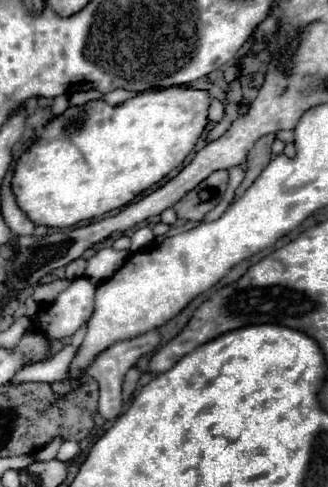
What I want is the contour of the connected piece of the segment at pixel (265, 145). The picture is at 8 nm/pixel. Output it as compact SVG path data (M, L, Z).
M265 136L261 140L257 140L257 144L253 146L253 150L249 152L249 158L247 158L247 174L245 174L245 180L241 182L241 186L235 190L235 198L243 196L243 192L253 184L253 180L261 174L261 170L269 164L271 160L271 144L273 144L275 136Z

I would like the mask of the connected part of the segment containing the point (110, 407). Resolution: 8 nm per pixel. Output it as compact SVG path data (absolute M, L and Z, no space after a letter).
M153 330L153 332L145 332L141 336L135 336L135 338L129 338L129 340L121 340L113 346L109 346L107 350L103 350L99 356L95 356L93 364L85 370L87 376L91 376L97 384L99 384L99 408L97 412L105 418L105 420L113 420L121 414L121 406L123 406L123 400L121 400L121 384L123 384L123 378L127 374L127 370L141 358L141 356L147 356L151 350L155 350L159 346L159 332Z

